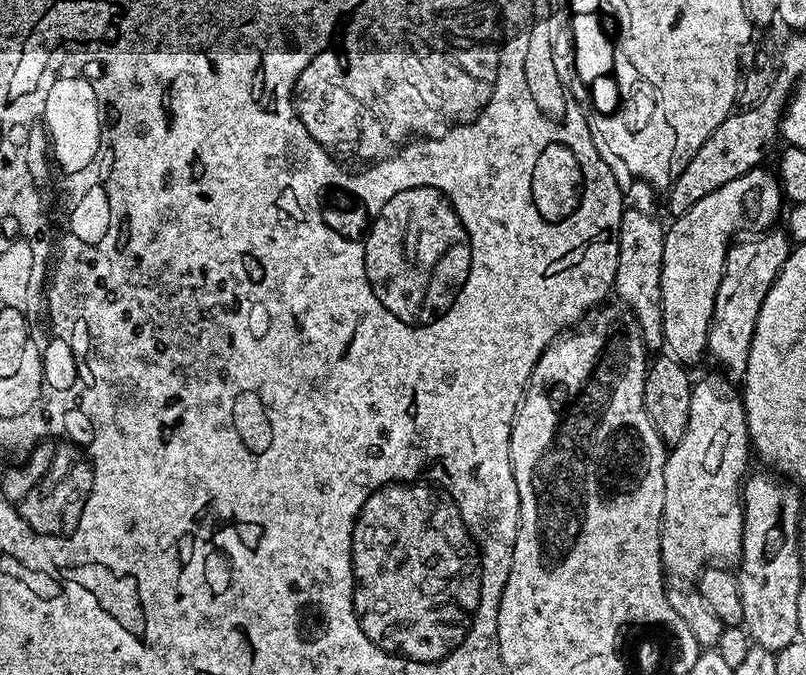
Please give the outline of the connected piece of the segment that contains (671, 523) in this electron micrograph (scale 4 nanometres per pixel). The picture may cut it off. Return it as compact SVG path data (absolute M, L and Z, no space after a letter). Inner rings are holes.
M720 374L697 379L690 394L690 422L682 440L670 448L664 462L660 562L669 577L677 576L680 582L695 581L709 566L728 562L724 560L739 561L744 533L742 489L749 471L748 452L750 456L748 419L737 385Z

